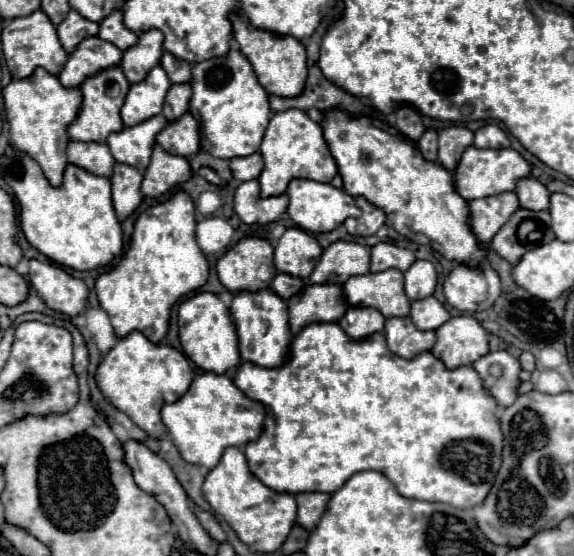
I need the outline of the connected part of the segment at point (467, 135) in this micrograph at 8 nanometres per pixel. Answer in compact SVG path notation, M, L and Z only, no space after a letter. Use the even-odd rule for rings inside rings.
M458 125L438 131L438 159L440 159L440 163L448 171L454 171L462 151L468 145L472 145L472 139L474 139L474 133L466 127L458 127Z

